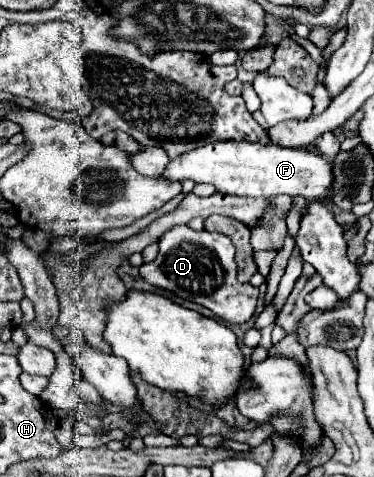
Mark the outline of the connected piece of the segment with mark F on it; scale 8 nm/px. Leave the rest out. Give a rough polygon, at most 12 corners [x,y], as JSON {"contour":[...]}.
{"contour":[[209,142],[163,172],[233,196],[333,198],[333,162]]}

